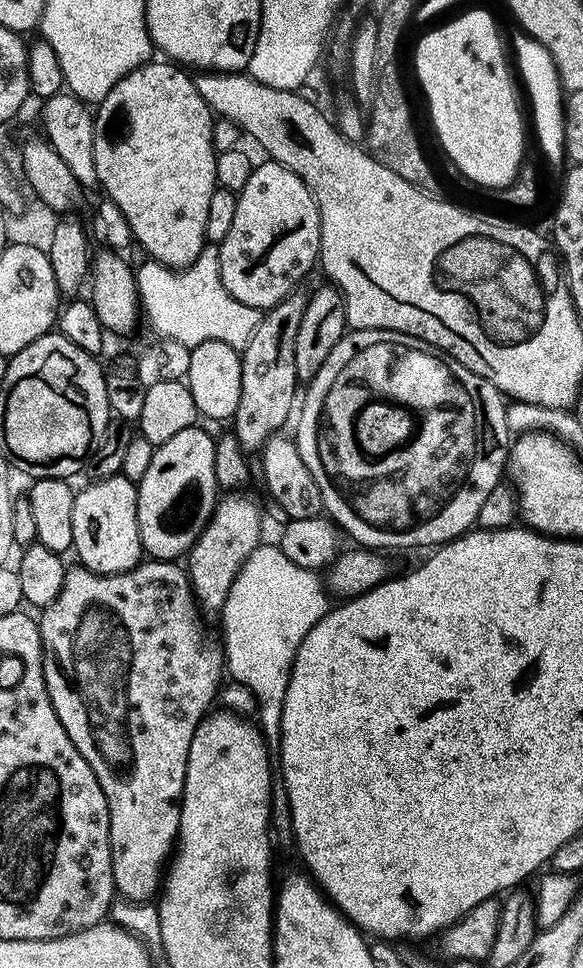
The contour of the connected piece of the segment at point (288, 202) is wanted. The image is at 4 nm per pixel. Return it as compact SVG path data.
M257 163L250 174L250 182L237 195L237 209L229 233L218 244L220 250L221 282L230 295L246 306L269 310L297 291L300 279L320 259L320 215L312 192L284 164Z

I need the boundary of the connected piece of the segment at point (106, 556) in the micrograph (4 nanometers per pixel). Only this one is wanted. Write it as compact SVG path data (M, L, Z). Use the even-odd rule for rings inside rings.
M124 475L92 480L72 498L72 548L81 565L99 576L129 572L142 560L136 525L136 484Z

